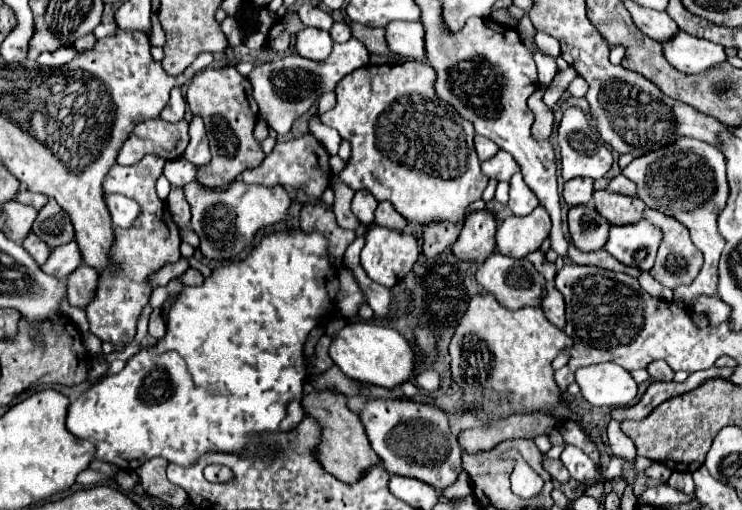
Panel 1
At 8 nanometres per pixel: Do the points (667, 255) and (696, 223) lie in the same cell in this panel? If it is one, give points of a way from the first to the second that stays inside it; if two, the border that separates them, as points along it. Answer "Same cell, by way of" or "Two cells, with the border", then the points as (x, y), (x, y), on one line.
Two cells, with the border (666, 216), (673, 217), (673, 219), (677, 219), (677, 221), (685, 225), (690, 231), (693, 245), (704, 256)

